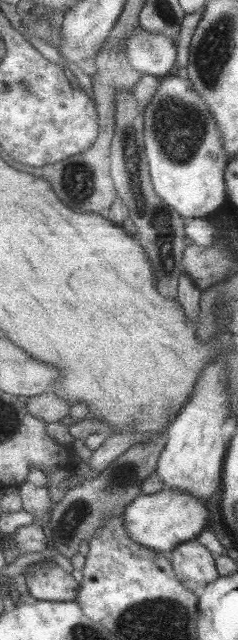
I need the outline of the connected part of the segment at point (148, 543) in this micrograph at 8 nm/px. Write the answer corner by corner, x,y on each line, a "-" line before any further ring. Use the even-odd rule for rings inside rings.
162,489
140,494
132,500
123,514
127,535
141,547
158,552
171,551
180,543
191,541
206,528
210,518
208,501
178,489

